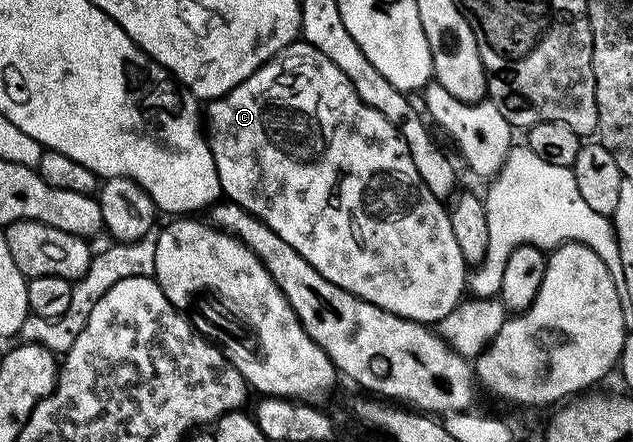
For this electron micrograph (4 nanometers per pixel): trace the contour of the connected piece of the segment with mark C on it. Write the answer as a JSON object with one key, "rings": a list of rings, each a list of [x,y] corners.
{"rings":[[[303,39],[293,41],[279,55],[271,57],[261,69],[254,71],[254,75],[238,83],[238,87],[231,89],[226,96],[207,102],[206,129],[210,134],[221,194],[227,200],[240,205],[247,213],[253,213],[259,221],[264,221],[266,227],[274,231],[274,235],[286,239],[286,243],[290,243],[290,247],[294,247],[294,251],[298,251],[298,255],[302,255],[306,263],[310,263],[321,275],[330,279],[330,283],[411,321],[439,323],[460,304],[466,293],[466,282],[470,273],[462,257],[457,236],[454,235],[454,227],[451,226],[451,212],[446,208],[445,202],[435,197],[430,187],[426,187],[426,183],[422,183],[422,175],[418,175],[414,159],[410,159],[410,147],[406,147],[400,130],[390,119],[386,119],[377,109],[370,107],[360,98],[350,79],[341,69],[334,67],[334,63],[330,63],[330,59],[322,55],[322,51],[318,51]]]}

